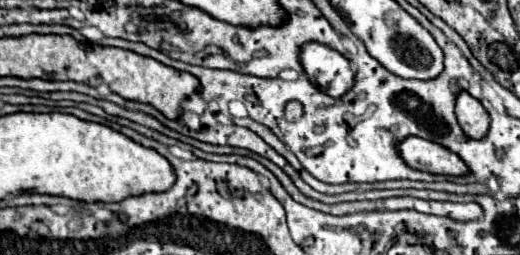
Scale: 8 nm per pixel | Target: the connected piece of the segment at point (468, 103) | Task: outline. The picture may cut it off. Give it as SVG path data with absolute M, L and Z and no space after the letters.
M461 92L457 96L457 106L455 106L455 114L459 120L459 126L463 128L463 132L473 138L485 138L489 132L489 114L487 110L481 106L479 100L475 100L471 94Z

